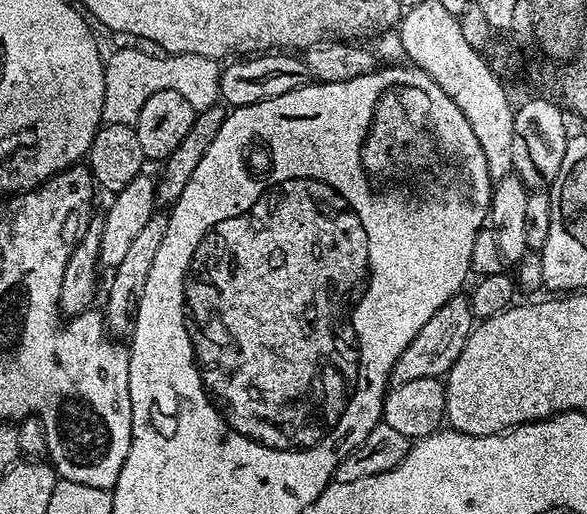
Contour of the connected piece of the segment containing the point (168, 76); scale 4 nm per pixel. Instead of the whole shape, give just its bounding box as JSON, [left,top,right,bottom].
[102,47,221,124]

